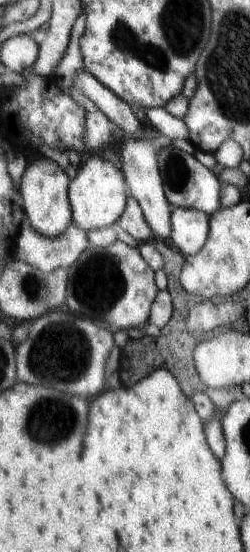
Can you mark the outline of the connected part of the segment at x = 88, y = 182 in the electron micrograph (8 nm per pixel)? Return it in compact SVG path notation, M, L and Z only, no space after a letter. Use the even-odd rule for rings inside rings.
M92 155L85 158L68 185L71 224L76 224L85 233L116 225L120 215L125 211L128 195L123 172L119 171L113 163Z

